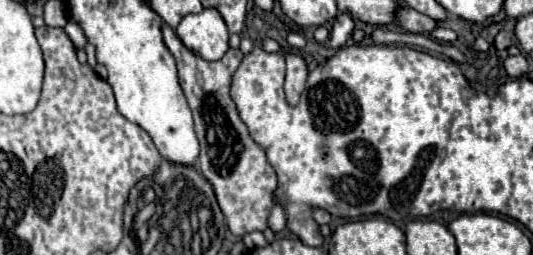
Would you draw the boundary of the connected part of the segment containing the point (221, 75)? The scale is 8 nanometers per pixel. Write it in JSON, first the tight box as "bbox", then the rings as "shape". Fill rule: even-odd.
{"bbox":[162,24,276,236],"shape":[[[162,24],[162,40],[176,58],[178,80],[194,114],[194,126],[200,140],[198,170],[212,184],[228,230],[234,236],[244,236],[256,230],[264,232],[268,214],[274,206],[272,192],[276,190],[276,174],[268,164],[264,150],[250,138],[246,124],[238,118],[236,106],[228,94],[230,78],[242,62],[242,52],[230,48],[224,58],[216,62],[202,62],[200,56],[182,44],[168,24]]]}

